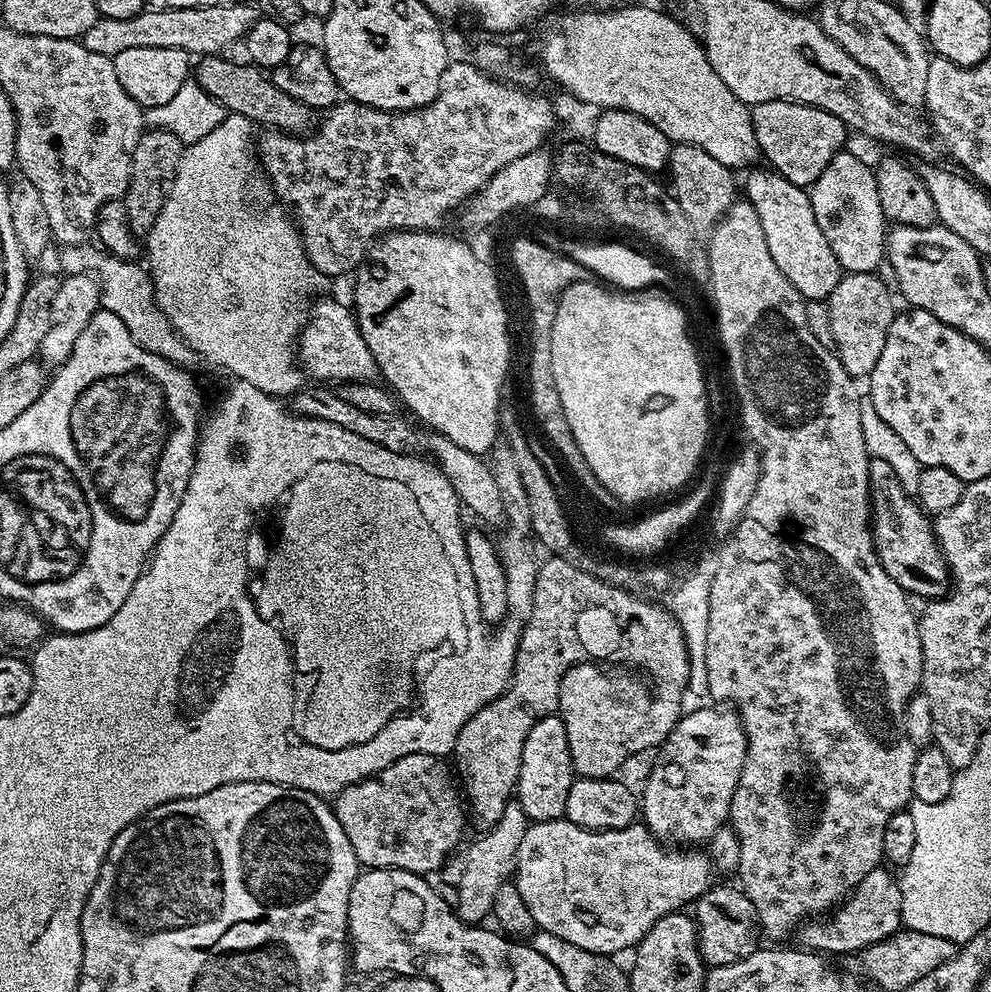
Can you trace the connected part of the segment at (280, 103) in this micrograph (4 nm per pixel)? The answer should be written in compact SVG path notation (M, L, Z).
M220 54L203 57L195 65L194 80L195 83L203 86L225 110L237 116L245 116L253 125L266 124L264 126L267 129L286 132L290 136L303 136L313 131L313 109L298 102L298 98L290 98L286 90L278 90L271 75L265 74L255 64L251 62L235 64L232 60L223 60L224 58Z

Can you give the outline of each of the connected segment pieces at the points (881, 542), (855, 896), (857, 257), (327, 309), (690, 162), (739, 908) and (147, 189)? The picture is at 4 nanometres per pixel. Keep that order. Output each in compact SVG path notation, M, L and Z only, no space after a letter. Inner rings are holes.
M869 459L868 482L872 493L872 518L870 521L872 541L886 574L890 574L890 578L894 582L898 582L898 586L902 586L905 592L913 597L939 598L945 595L950 588L948 563L942 554L940 543L936 540L936 530L928 513L904 489L902 482L898 482L898 474L894 474L889 463Z
M881 866L870 870L862 882L850 893L847 900L839 905L827 917L823 919L809 918L796 929L794 940L799 947L817 954L828 952L852 952L858 954L862 949L871 944L882 942L890 938L902 928L902 890L900 881L895 875L887 872L887 867Z
M851 150L839 152L830 166L826 166L826 170L822 170L820 177L810 185L810 195L814 218L818 218L818 226L822 234L826 234L826 242L830 242L830 250L834 250L834 258L838 258L841 269L845 273L876 272L886 256L886 221L882 214L882 202L878 202L876 174L870 164L859 160Z
M336 300L315 301L314 307L308 317L308 322L300 333L298 341L298 363L309 377L317 376L317 381L347 382L350 380L377 379L374 354L370 354L370 346L366 346L366 338L362 338L360 328L356 324L353 309Z
M693 144L671 145L667 171L672 172L670 192L676 197L678 205L682 206L683 213L696 230L715 228L716 223L727 214L730 206L738 199L738 180L736 184L735 178L732 177L735 176L733 169L722 166L718 158L710 158L706 150Z
M718 884L709 886L694 901L700 957L704 959L705 965L713 968L726 966L730 962L742 962L742 958L754 954L762 944L760 919L754 910L754 902L750 902L750 898L746 898L746 894L739 887L727 888L724 884Z
M149 127L141 132L138 138L138 147L132 155L128 189L125 190L122 197L126 206L126 218L133 237L147 237L149 230L152 229L158 218L158 214L162 214L162 206L166 202L168 192L178 174L180 154L185 147L186 145L178 137L170 134L170 130Z

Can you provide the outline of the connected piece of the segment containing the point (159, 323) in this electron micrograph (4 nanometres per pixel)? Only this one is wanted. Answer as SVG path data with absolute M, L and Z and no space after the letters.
M91 243L74 244L61 247L60 268L61 273L78 275L91 273L99 281L100 303L103 311L118 314L122 322L126 322L126 330L146 350L158 354L167 360L173 360L181 366L191 365L194 353L176 333L166 314L156 305L156 295L152 289L152 277L139 263L131 260L120 260L117 256L110 256L107 252Z

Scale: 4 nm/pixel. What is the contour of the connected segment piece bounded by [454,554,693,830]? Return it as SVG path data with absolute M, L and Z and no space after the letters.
M555 554L549 557L549 560L545 564L543 561L536 570L534 602L530 614L523 621L524 629L521 630L520 641L516 644L512 678L508 688L497 700L484 704L478 714L471 716L456 739L454 768L466 797L466 812L470 817L471 827L473 824L474 827L480 828L476 830L492 828L498 818L502 818L502 810L506 810L506 806L513 799L522 766L522 746L526 746L526 734L530 734L530 730L534 730L534 726L542 718L557 715L559 692L556 690L556 684L561 685L563 678L560 672L566 674L566 670L576 663L604 662L602 660L609 660L612 663L609 665L612 666L631 666L636 670L645 668L652 675L656 716L659 721L675 722L685 711L684 698L689 695L688 683L693 668L682 626L676 621L671 609L663 603L643 600L618 585L610 585L598 579L587 567L579 568L575 559Z

